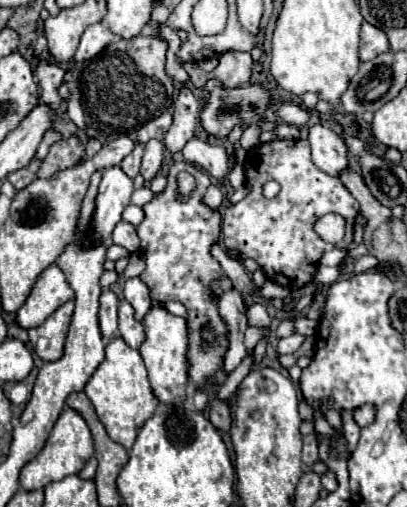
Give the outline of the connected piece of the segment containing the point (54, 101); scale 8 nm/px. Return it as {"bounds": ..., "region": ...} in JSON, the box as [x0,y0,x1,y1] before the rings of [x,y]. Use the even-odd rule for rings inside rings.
{"bounds":[35,60,73,112],"region":[[[39,60],[37,68],[35,68],[35,76],[37,82],[41,86],[41,102],[45,102],[45,106],[49,106],[49,110],[57,112],[59,106],[63,104],[63,98],[57,94],[57,86],[63,82],[63,76],[67,71],[73,72],[73,68],[67,69],[67,66],[59,66],[51,60]]]}

